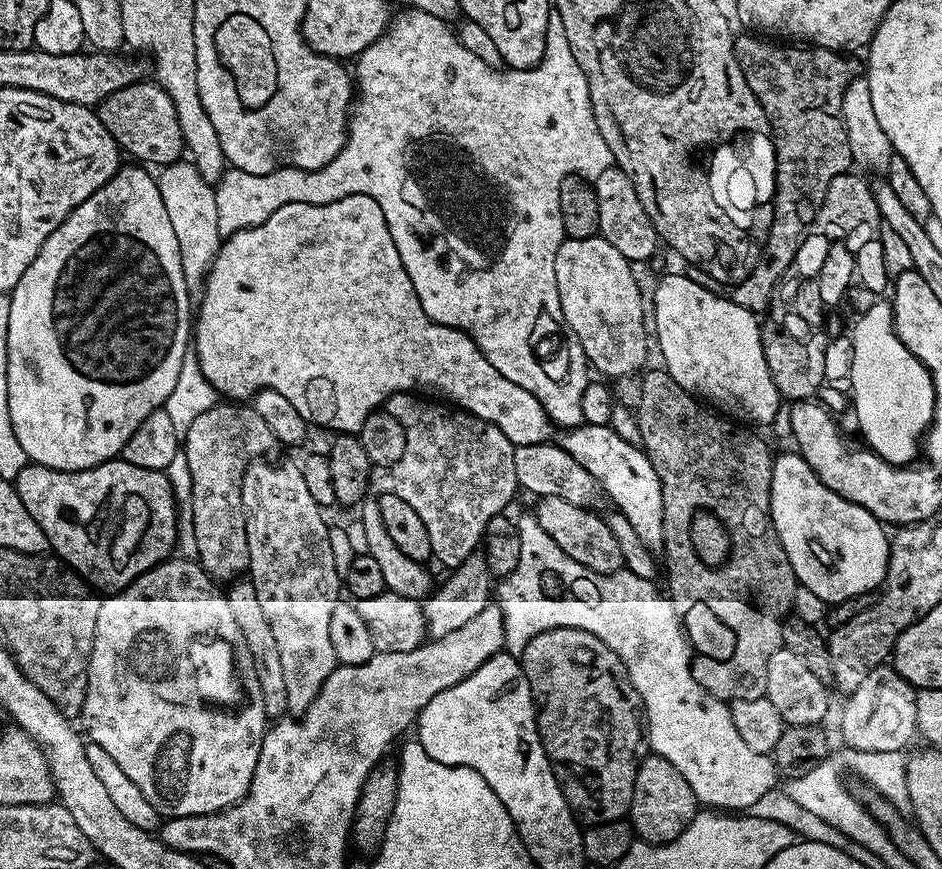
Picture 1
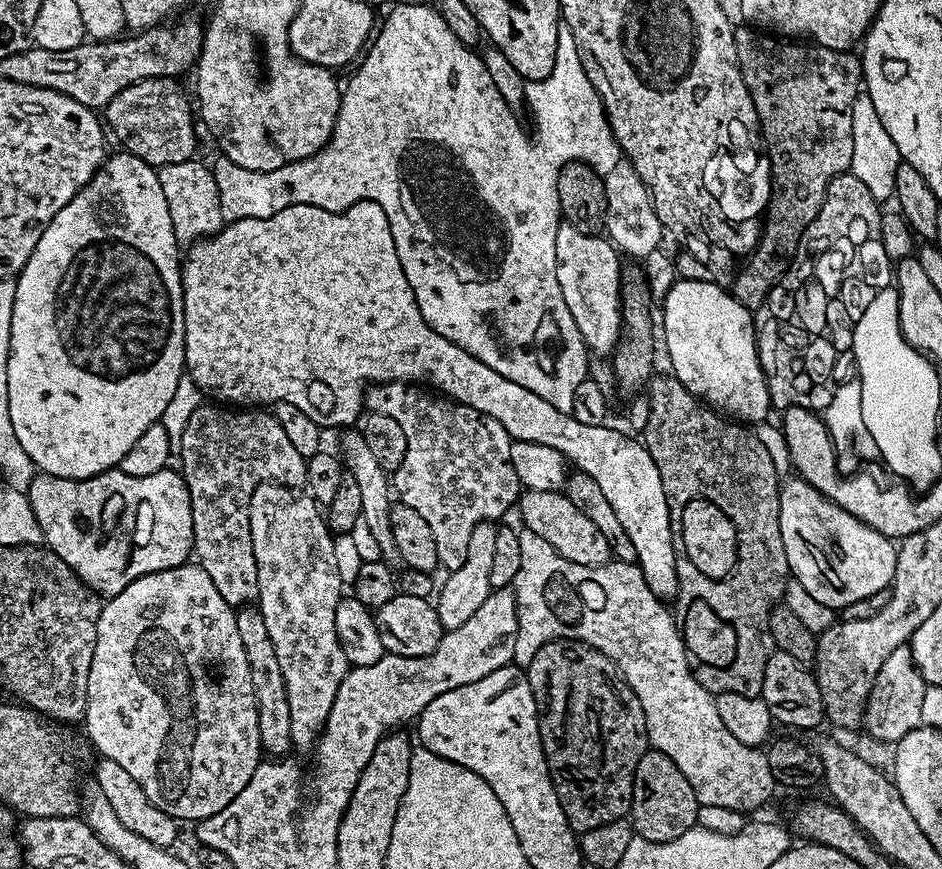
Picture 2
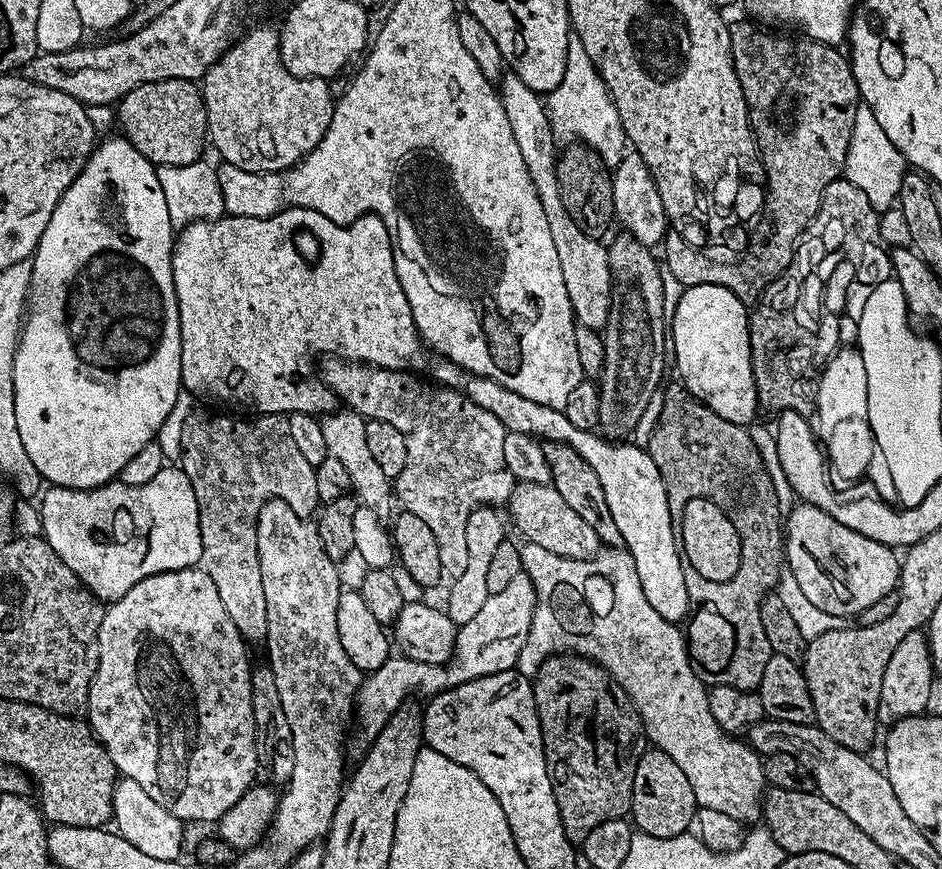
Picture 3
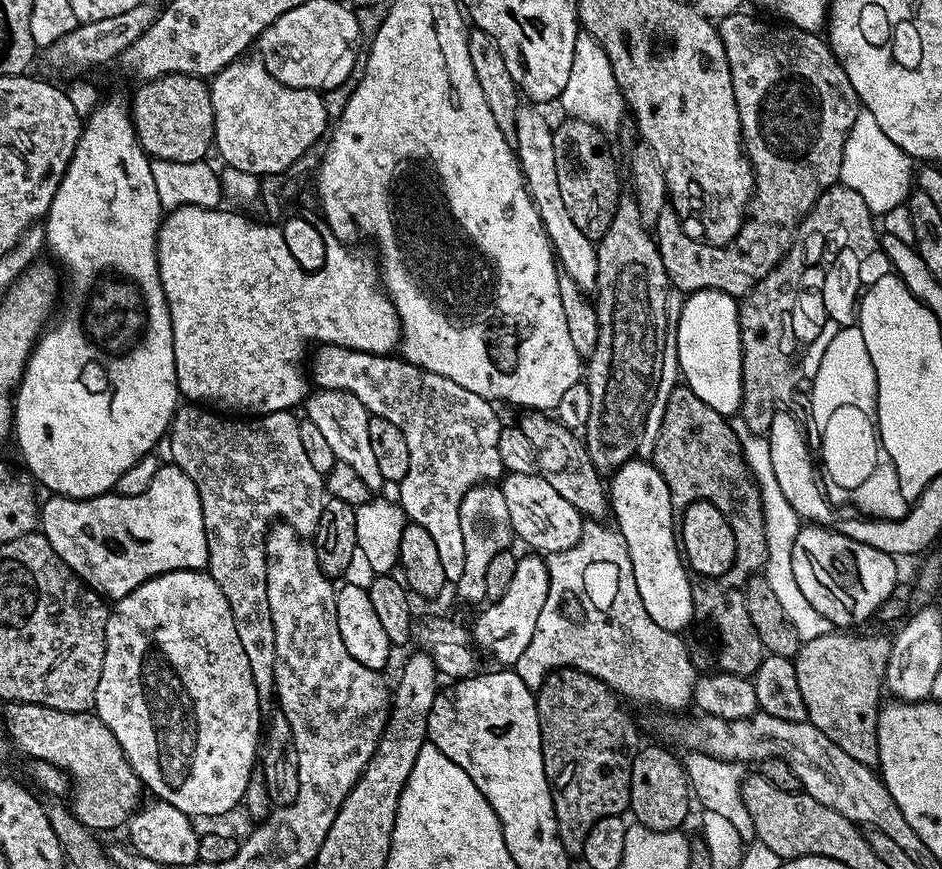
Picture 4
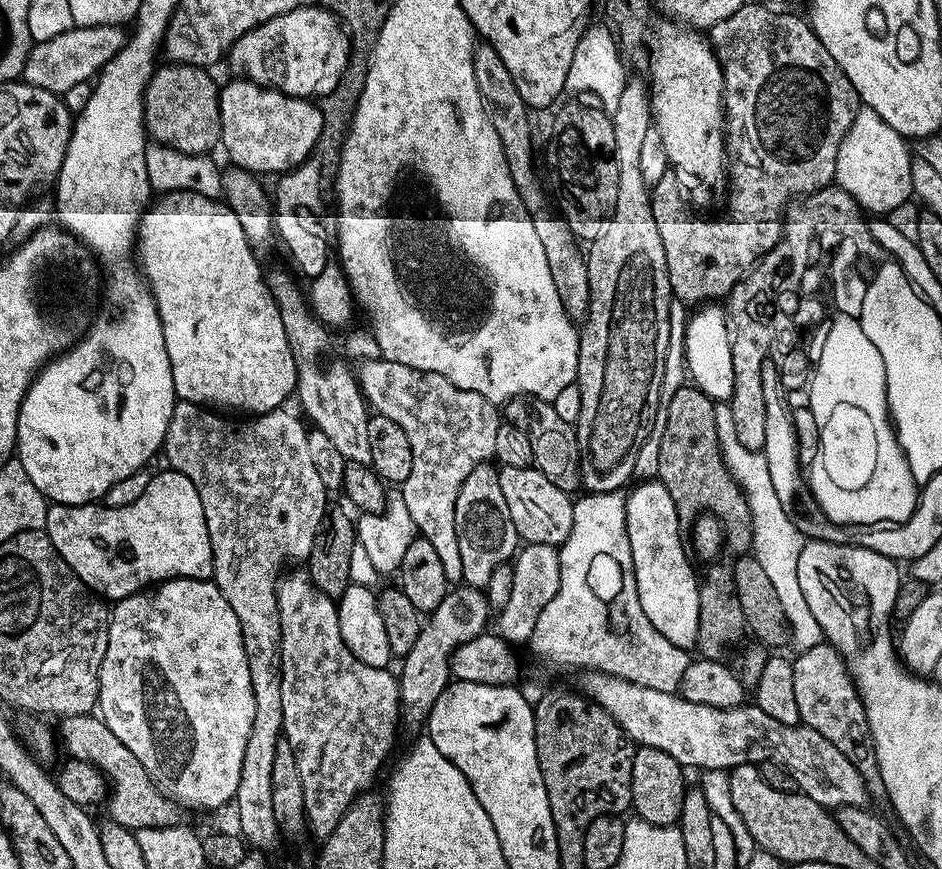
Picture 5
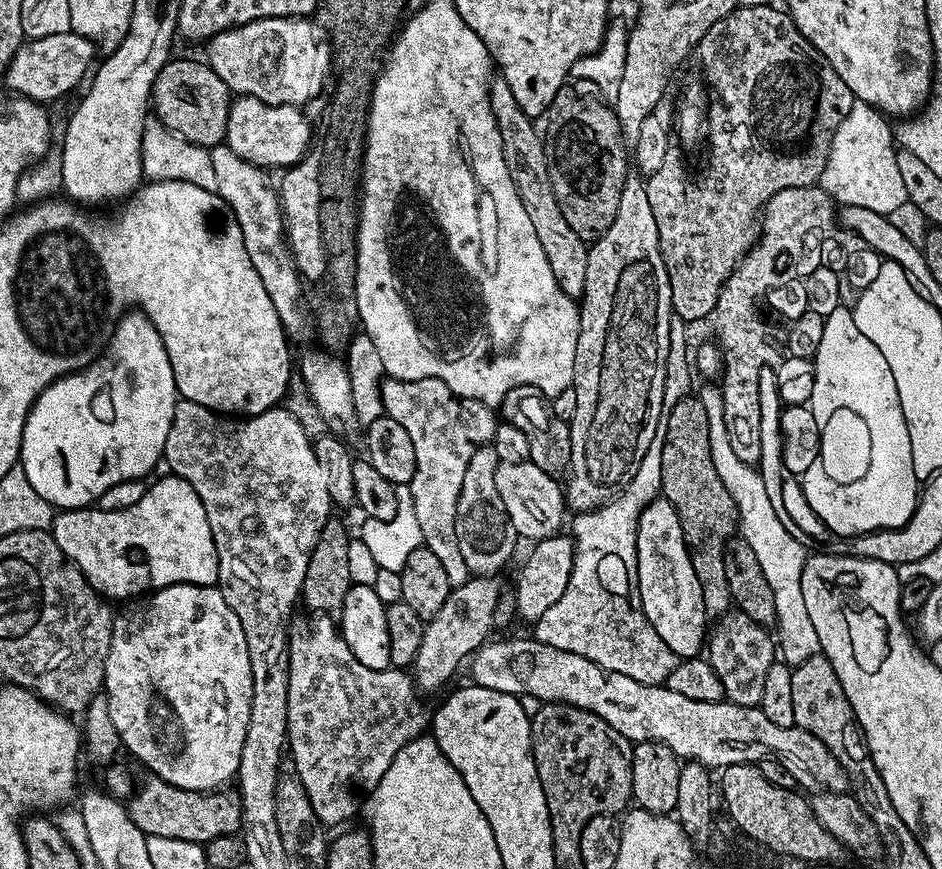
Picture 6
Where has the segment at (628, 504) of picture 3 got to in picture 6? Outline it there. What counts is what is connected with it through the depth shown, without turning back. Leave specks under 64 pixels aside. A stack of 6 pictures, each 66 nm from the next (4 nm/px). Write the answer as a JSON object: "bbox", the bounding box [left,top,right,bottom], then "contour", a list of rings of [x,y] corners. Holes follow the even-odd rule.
{"bbox":[636,499,710,657],"contour":[[[654,499],[640,512],[636,531],[636,557],[640,601],[650,626],[654,626],[658,638],[662,638],[662,642],[674,650],[676,657],[699,657],[706,644],[706,629],[710,619],[703,609],[701,583],[691,566],[678,510],[670,501]]]}

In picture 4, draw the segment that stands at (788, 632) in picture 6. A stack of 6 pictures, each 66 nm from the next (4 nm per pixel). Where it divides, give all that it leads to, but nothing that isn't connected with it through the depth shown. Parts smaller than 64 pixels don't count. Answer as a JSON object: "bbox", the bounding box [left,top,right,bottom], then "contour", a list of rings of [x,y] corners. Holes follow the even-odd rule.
{"bbox":[731,418,834,643],"contour":[[[739,418],[731,421],[732,429],[736,435],[736,440],[740,443],[740,448],[744,452],[744,461],[748,464],[748,471],[756,480],[756,485],[762,498],[762,514],[764,515],[764,525],[766,526],[766,546],[768,547],[768,557],[764,560],[762,574],[770,582],[770,590],[774,590],[778,602],[781,603],[782,610],[790,622],[794,623],[794,628],[798,630],[801,643],[813,641],[816,638],[824,637],[834,630],[834,625],[828,618],[824,618],[810,602],[806,602],[802,590],[798,586],[798,581],[794,578],[794,538],[800,533],[802,521],[800,515],[786,502],[782,489],[778,487],[778,478],[774,475],[774,465],[770,459],[770,442],[767,435],[759,436],[754,434],[746,422]]]}

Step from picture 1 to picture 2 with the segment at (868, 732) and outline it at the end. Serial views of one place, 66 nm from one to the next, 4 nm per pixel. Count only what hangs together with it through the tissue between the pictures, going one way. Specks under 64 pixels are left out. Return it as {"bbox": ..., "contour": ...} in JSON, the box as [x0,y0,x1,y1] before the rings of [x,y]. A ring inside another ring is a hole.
{"bbox":[863,646,926,746],"contour":[[[902,646],[882,662],[882,670],[878,670],[872,692],[868,695],[868,707],[864,710],[863,727],[876,740],[888,746],[895,745],[910,730],[921,727],[922,698],[926,685],[912,663],[911,647]]]}

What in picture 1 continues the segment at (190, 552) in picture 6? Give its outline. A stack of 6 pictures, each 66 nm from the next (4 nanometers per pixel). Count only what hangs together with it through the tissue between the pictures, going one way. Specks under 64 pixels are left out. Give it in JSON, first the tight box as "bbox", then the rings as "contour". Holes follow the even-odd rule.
{"bbox":[14,458,178,590],"contour":[[[123,458],[107,460],[90,470],[78,470],[77,472],[63,472],[62,470],[54,470],[41,464],[29,462],[16,475],[14,483],[18,490],[18,498],[22,498],[22,506],[26,506],[26,510],[30,510],[30,518],[34,518],[34,522],[38,522],[38,526],[42,526],[42,534],[46,534],[49,549],[59,559],[63,560],[68,567],[72,568],[80,576],[83,576],[93,589],[101,590],[100,588],[108,588],[104,590],[119,590],[126,588],[135,582],[136,577],[142,575],[144,572],[149,572],[156,564],[160,564],[164,560],[169,559],[177,547],[178,501],[175,494],[172,493],[167,471],[142,470],[142,466],[130,466],[130,462],[126,462]]]}

